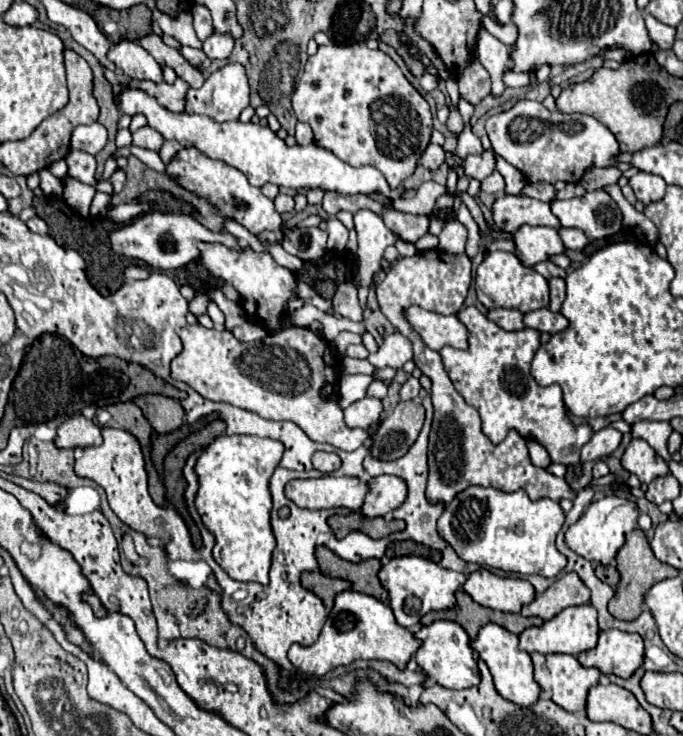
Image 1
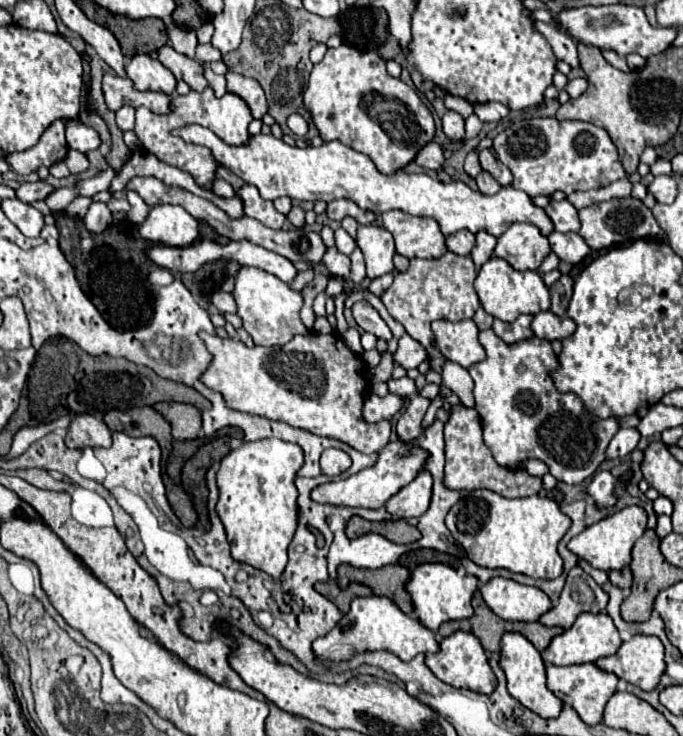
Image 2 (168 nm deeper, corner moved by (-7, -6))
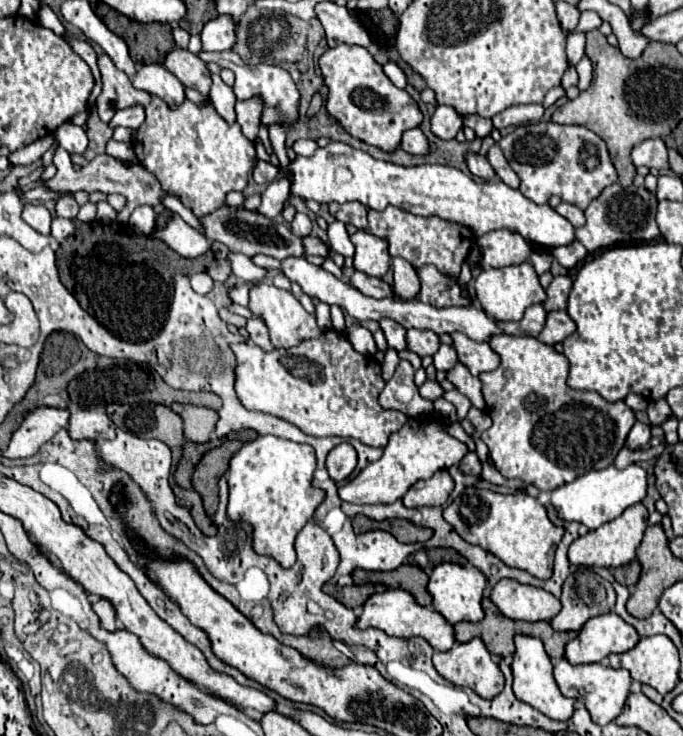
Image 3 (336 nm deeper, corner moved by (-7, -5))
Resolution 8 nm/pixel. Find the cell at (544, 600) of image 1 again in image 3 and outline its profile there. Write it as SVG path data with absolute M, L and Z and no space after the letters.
M577 568L567 576L561 592L561 612L549 620L551 628L579 630L589 618L611 612L615 606L613 586L589 568Z

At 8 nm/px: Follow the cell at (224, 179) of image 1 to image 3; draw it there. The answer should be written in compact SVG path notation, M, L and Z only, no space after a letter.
M281 178L275 180L267 186L267 190L261 194L261 206L259 206L259 214L267 216L267 218L277 218L287 202L287 192L289 192L289 180Z

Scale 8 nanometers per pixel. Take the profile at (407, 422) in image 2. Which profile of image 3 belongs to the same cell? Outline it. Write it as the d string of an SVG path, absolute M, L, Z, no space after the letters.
M427 380L427 382L419 388L419 394L421 394L423 398L435 398L435 400L437 400L437 398L443 396L443 390L441 390L441 386L439 386L435 380L433 380L433 382Z

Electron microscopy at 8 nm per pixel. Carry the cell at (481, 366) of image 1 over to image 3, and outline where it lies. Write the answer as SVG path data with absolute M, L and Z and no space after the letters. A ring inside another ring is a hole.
M495 334L489 338L489 346L493 352L499 354L501 364L493 372L479 374L479 380L483 384L481 392L487 404L485 410L493 420L493 426L485 430L485 434L481 434L481 440L489 446L491 458L503 476L519 478L525 484L537 486L539 490L555 490L583 476L583 472L603 470L615 460L617 452L625 444L627 432L635 424L635 414L623 400L611 404L603 400L597 392L567 388L565 384L567 364L569 364L567 358L555 352L553 346L543 344L537 338ZM579 406L587 406L587 408L579 408ZM589 406L593 406L593 410ZM587 414L595 414L593 420L589 420Z

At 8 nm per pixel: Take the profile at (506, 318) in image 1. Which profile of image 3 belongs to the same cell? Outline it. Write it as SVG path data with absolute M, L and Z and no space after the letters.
M541 304L531 306L525 310L523 318L517 322L497 322L497 326L507 336L537 336L545 324L545 310Z

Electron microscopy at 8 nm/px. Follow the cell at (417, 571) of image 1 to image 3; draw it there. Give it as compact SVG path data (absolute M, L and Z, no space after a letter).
M439 564L433 568L427 584L427 592L433 598L433 608L439 612L449 624L457 622L479 622L483 618L483 608L481 608L481 598L485 590L485 576L477 568L463 568L459 564Z

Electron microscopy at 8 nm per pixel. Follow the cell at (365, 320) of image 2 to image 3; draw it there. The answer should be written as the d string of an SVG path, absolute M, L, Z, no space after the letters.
M383 318L383 320L379 320L379 326L381 326L383 334L385 334L385 340L387 340L389 348L393 348L393 350L405 350L407 348L405 328L401 324L397 324L395 320Z

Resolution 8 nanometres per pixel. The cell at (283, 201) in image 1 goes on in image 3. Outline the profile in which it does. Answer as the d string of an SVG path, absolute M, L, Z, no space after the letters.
M297 212L293 222L291 222L291 232L295 232L295 236L309 236L311 234L311 220L309 220L309 216Z

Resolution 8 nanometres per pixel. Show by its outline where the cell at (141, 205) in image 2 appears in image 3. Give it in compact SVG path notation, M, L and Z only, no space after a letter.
M137 206L135 212L133 212L131 218L129 218L131 228L133 228L137 234L145 234L145 236L151 232L153 222L155 222L155 212L153 212L151 206Z

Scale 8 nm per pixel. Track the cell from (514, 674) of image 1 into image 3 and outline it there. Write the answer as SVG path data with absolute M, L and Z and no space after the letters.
M517 634L515 636L515 654L513 654L513 664L511 664L511 670L513 670L513 692L515 696L537 708L539 712L543 712L545 716L553 718L553 720L567 720L573 712L573 706L575 706L575 700L571 698L565 698L557 684L555 684L555 678L553 678L553 664L547 656L547 652L543 650L543 642L535 636L525 636L525 634Z

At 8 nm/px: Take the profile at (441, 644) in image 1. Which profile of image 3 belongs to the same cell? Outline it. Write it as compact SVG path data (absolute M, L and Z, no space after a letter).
M473 638L469 642L455 642L451 650L447 652L435 652L433 654L433 664L435 670L449 680L455 686L467 686L471 688L475 694L479 694L481 698L493 698L503 690L505 678L497 666L497 662L493 662L493 656L487 652L485 644L479 638Z

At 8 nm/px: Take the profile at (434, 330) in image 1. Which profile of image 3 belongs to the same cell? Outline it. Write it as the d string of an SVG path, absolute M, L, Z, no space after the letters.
M453 332L451 340L453 340L451 346L459 354L457 356L459 362L467 366L473 376L479 376L481 372L487 370L495 370L499 366L499 356L489 348L487 342L475 342L459 332Z

